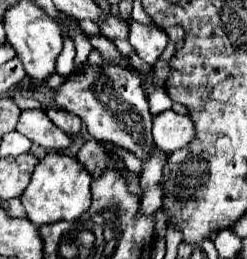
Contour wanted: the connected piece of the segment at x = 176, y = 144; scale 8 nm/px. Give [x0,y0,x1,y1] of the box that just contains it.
[153,110,195,154]

